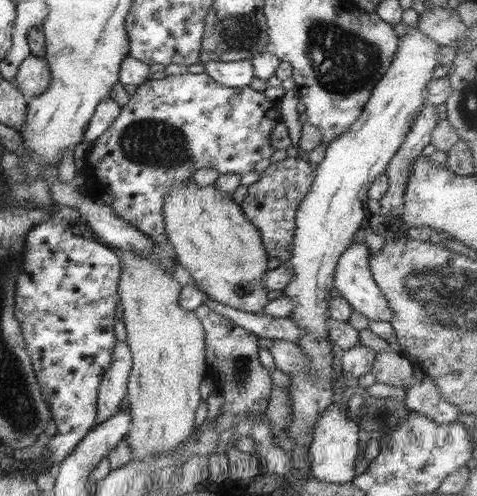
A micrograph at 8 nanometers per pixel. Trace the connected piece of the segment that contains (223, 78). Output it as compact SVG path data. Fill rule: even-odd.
M209 60L204 63L204 66L205 73L225 88L250 87L250 83L255 76L251 60L237 60L234 62Z

